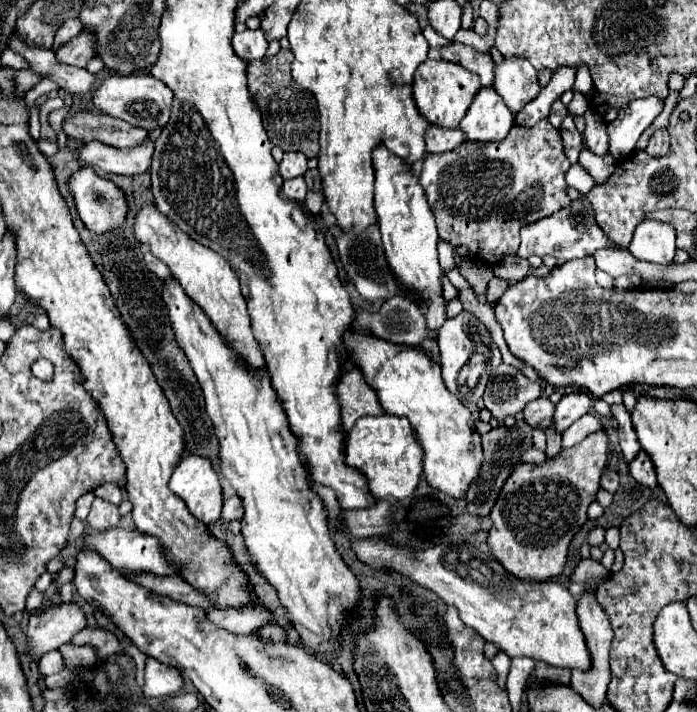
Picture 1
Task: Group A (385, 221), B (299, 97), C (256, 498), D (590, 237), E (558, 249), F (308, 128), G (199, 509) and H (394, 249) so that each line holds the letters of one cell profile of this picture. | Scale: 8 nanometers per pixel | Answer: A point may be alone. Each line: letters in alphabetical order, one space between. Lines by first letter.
A H
B F
C
D E
G

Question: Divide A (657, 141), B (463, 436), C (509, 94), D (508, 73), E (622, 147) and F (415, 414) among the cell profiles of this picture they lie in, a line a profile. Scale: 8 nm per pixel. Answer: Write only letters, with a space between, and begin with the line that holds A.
A
B F
C D
E

